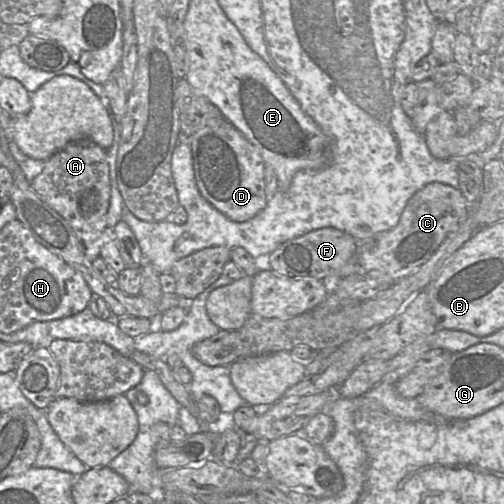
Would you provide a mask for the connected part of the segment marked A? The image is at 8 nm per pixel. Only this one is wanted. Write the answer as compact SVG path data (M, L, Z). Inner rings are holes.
M90 139L68 143L45 160L43 170L30 182L30 188L67 221L89 261L100 256L111 193L107 149Z

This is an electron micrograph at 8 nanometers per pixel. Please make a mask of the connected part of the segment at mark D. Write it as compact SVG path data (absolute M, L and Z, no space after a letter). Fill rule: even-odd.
M216 118L210 120L204 128L200 129L191 137L189 137L189 145L191 147L195 180L199 192L218 211L220 211L232 221L245 222L255 217L260 211L265 208L268 201L265 193L265 162L263 161L256 148L228 120L226 120L225 118Z

